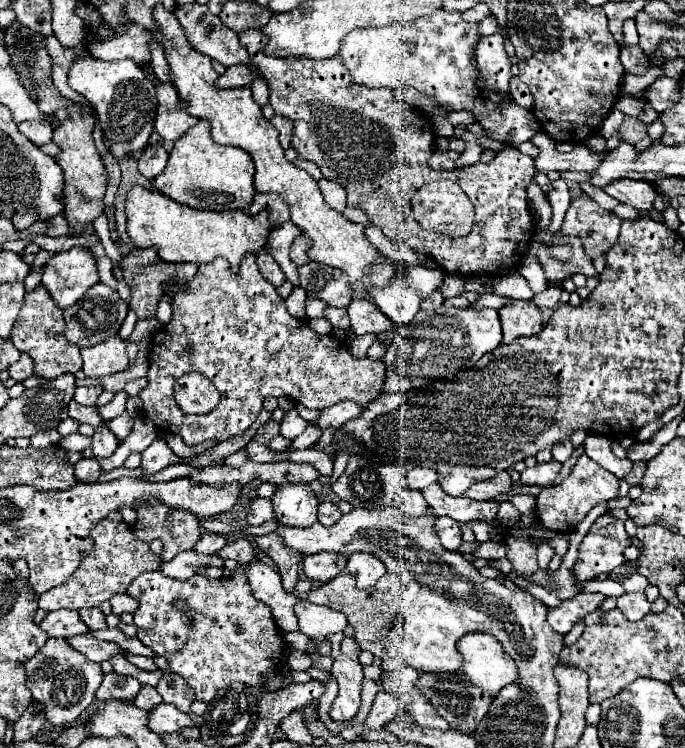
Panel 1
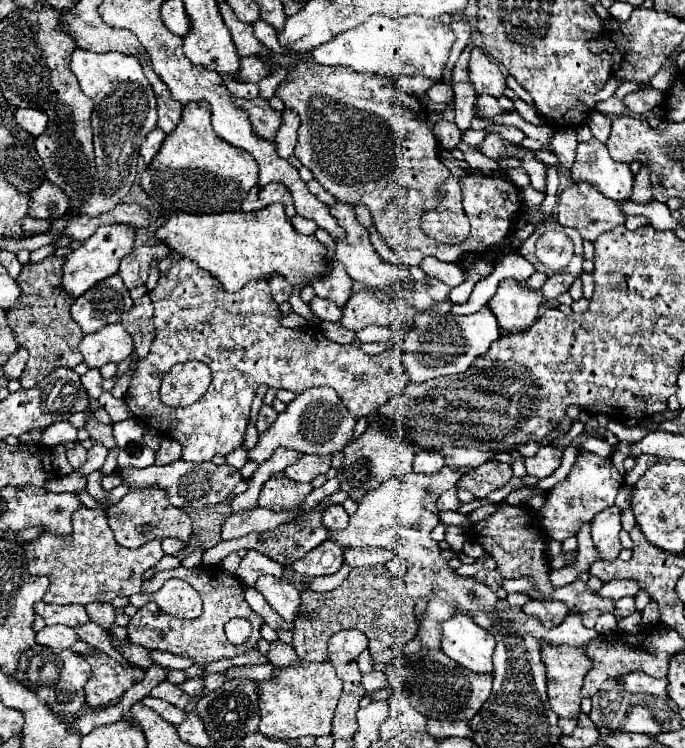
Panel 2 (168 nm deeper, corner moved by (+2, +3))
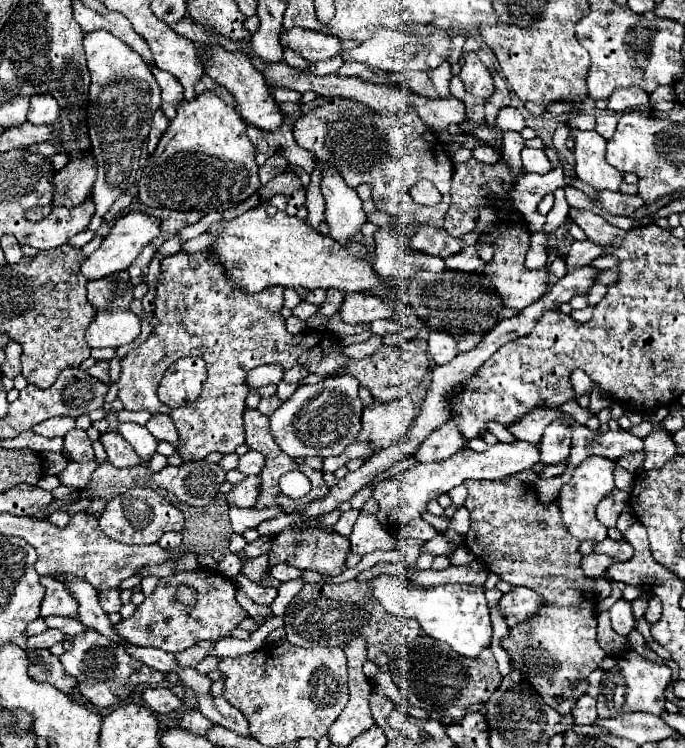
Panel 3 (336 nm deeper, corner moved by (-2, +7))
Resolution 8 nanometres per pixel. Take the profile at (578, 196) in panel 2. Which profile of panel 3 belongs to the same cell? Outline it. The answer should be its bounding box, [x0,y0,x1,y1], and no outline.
[594,191,644,215]

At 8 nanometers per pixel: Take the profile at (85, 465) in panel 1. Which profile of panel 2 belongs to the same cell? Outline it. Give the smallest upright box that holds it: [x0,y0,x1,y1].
[68,445,86,469]

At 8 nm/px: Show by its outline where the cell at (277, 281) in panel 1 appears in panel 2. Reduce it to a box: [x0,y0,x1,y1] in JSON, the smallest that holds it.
[270,273,292,303]

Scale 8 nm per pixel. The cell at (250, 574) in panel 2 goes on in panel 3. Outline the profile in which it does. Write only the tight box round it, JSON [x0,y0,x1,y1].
[270,563,302,583]

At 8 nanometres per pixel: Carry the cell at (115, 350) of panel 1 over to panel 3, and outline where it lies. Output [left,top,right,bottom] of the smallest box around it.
[86,311,140,347]

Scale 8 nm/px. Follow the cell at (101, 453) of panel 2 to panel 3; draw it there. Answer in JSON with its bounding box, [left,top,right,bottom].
[58,461,98,489]

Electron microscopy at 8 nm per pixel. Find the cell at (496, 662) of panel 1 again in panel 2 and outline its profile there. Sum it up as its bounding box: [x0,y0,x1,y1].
[442,613,494,675]

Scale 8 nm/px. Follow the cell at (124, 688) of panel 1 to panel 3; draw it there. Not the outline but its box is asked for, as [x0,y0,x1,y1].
[60,629,166,707]

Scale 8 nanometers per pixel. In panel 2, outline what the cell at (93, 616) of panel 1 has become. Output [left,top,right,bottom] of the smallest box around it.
[86,603,114,629]

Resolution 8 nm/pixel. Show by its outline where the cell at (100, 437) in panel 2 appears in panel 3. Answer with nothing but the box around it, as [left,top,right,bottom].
[100,433,148,469]

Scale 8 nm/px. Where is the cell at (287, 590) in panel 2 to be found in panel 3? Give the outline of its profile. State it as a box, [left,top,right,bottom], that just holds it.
[238,553,268,583]

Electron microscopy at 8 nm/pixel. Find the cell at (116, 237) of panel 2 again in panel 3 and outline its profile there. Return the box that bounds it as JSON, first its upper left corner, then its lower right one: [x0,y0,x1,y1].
[82,211,160,279]

